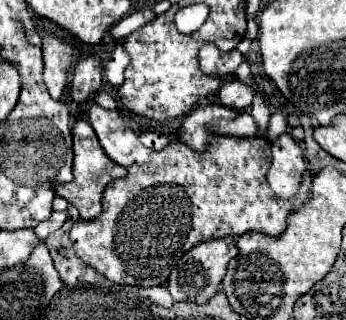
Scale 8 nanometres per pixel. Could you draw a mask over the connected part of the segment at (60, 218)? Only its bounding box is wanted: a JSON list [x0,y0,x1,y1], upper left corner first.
[34,212,68,240]

